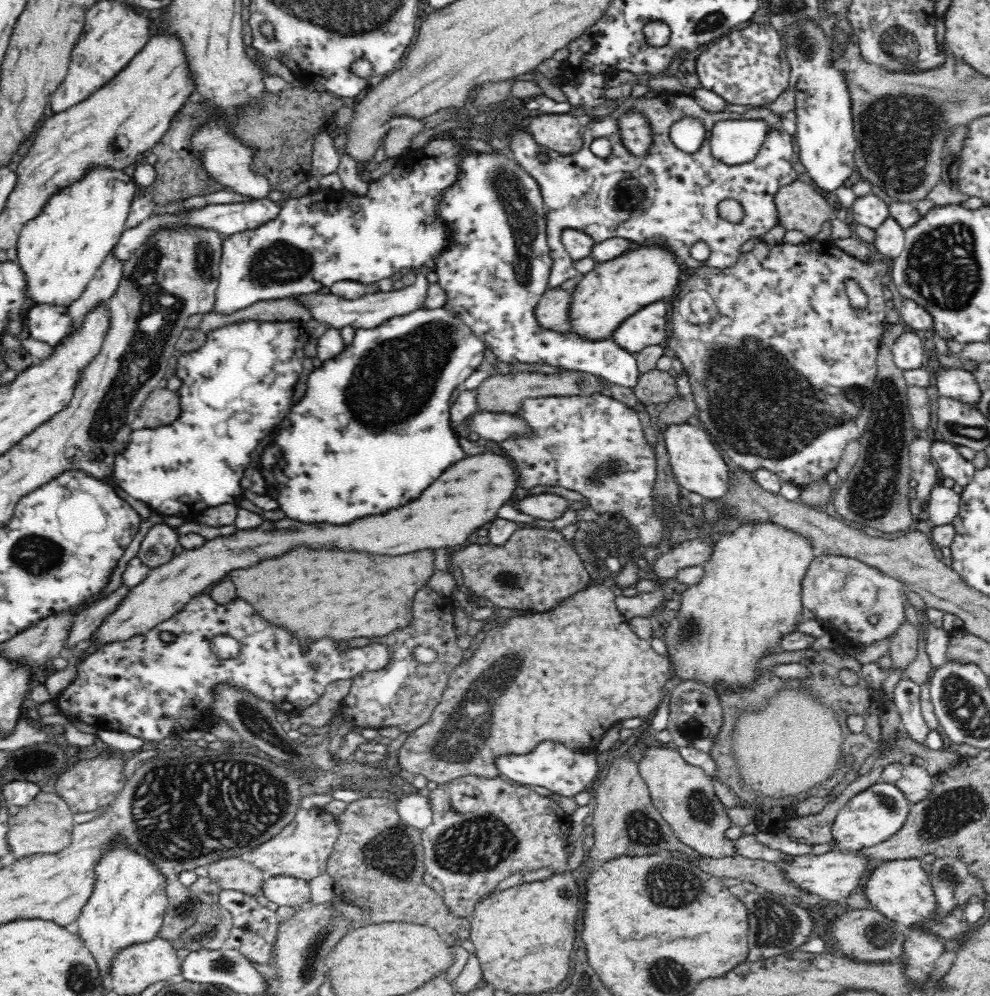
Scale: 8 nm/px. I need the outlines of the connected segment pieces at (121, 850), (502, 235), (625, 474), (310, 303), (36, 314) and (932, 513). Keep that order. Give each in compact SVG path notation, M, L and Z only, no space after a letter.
M114 843L107 848L95 866L95 875L97 881L93 893L73 929L96 960L101 977L110 978L110 968L118 954L130 946L158 938L168 904L165 891L168 878L162 876L154 862L122 843Z
M477 145L469 150L464 150L464 154L458 158L459 176L457 181L454 182L442 196L440 196L440 202L438 202L438 215L440 215L440 221L444 224L444 228L450 229L450 246L446 246L446 250L442 250L443 254L439 255L437 264L434 266L434 272L438 275L438 285L446 291L446 310L458 313L458 317L472 329L472 333L479 339L486 342L492 352L497 356L499 362L523 362L524 364L549 364L556 368L563 368L566 371L582 371L585 373L595 374L605 378L606 381L614 384L620 384L620 386L626 386L626 388L633 388L636 386L638 380L638 367L635 354L626 352L623 348L620 348L611 338L601 341L584 339L578 337L576 333L564 332L559 333L556 331L549 331L538 324L536 317L534 317L534 310L538 301L542 298L542 295L548 290L549 274L552 264L550 259L550 249L547 243L547 222L545 218L546 208L543 202L543 196L539 184L522 168L511 154L500 154L497 150L489 148L488 145Z
M603 392L591 395L550 395L546 398L526 398L522 402L522 408L516 412L516 415L520 415L522 419L526 420L526 425L530 425L530 434L524 434L524 436L514 436L510 440L500 442L501 448L506 452L504 455L506 458L509 458L513 462L517 474L519 475L519 487L522 489L532 489L536 486L560 486L568 490L580 493L583 497L589 499L589 505L592 507L598 514L606 518L609 515L619 517L623 523L630 523L639 531L639 543L641 546L658 546L663 540L663 530L664 526L660 518L655 515L653 505L653 487L657 480L657 459L655 455L655 449L652 448L652 445L648 443L648 439L644 437L644 428L642 427L642 422L638 417L635 409L632 407L627 407L620 401L614 399L610 396L609 393Z
M418 271L414 284L390 292L380 290L374 294L366 293L354 300L348 300L332 293L325 295L320 293L300 294L300 296L292 296L292 299L302 301L306 307L310 307L312 318L321 323L331 324L334 328L341 329L344 326L352 326L355 329L373 329L382 322L390 320L390 318L404 316L414 312L414 310L424 308L424 300L426 300L426 294L428 294L428 284L426 275Z
M36 305L28 310L24 330L35 341L56 346L65 338L71 328L69 307L56 305Z
M937 482L931 489L929 498L924 515L928 516L930 521L936 526L943 526L955 520L960 510L960 495Z

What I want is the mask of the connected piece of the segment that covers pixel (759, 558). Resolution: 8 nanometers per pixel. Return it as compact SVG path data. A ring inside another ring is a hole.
M764 522L764 524L743 524L738 530L719 536L713 543L710 560L706 560L703 564L704 576L702 580L698 584L689 586L684 590L682 594L682 606L677 610L677 615L669 623L666 623L667 628L664 634L664 643L667 647L671 665L675 668L675 672L673 673L674 682L696 680L714 688L718 682L725 682L727 685L730 685L730 690L739 691L742 688L747 688L756 680L756 663L763 656L766 656L766 654L770 654L770 652L778 653L783 651L778 646L782 636L796 631L799 623L802 623L802 607L804 607L802 605L802 581L810 563L815 558L816 551L813 550L810 539L792 530L787 530L782 526L777 526L772 522Z

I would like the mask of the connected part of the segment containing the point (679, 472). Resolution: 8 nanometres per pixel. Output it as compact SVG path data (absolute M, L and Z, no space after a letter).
M690 423L671 424L664 430L664 441L673 476L681 489L698 493L706 500L720 500L729 492L730 469L706 431Z

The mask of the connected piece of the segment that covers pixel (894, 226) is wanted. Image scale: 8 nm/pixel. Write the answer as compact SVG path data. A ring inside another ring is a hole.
M888 215L888 218L875 230L875 241L871 247L882 258L898 258L905 246L904 229Z

